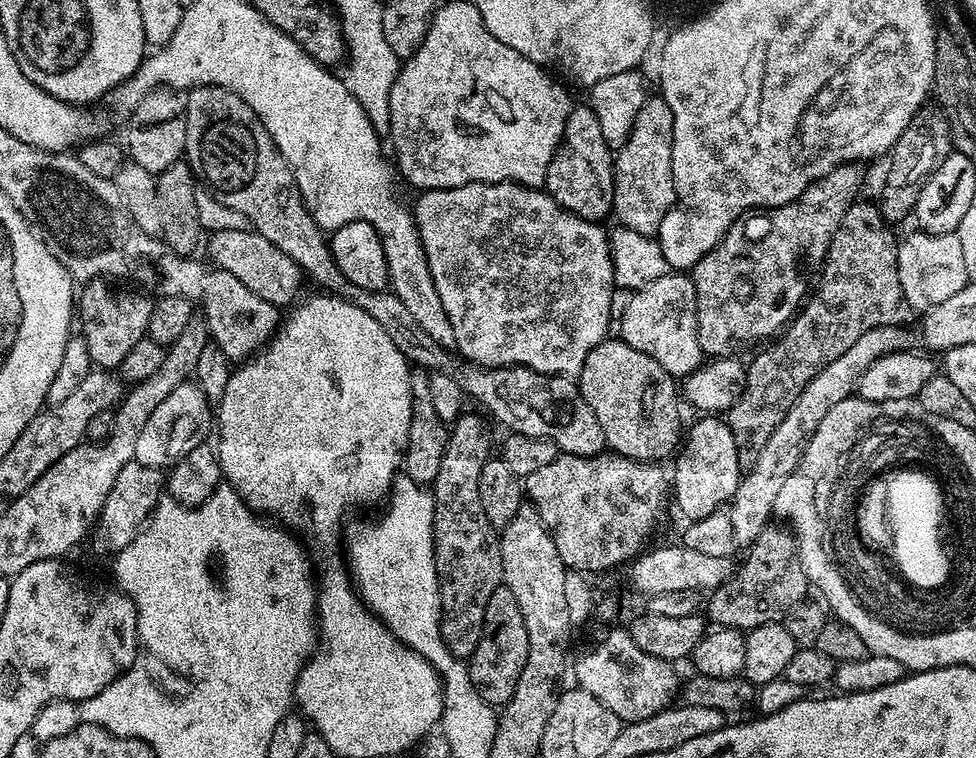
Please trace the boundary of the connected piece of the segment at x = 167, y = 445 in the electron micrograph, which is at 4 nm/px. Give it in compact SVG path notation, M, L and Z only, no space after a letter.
M185 382L178 385L146 418L146 426L142 426L142 434L138 434L138 442L134 442L134 454L139 464L161 470L176 464L194 446L205 443L209 439L208 431L214 428L214 408L206 394L196 382Z

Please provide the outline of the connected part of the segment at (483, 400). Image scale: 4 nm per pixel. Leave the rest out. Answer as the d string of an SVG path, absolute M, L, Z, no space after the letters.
M348 278L340 280L336 288L326 285L327 293L342 297L344 301L365 310L382 326L394 346L417 369L429 373L438 372L454 378L469 399L478 400L493 416L510 431L524 437L546 438L554 441L559 451L565 455L592 457L601 455L606 448L605 435L582 397L579 383L567 376L550 376L543 372L531 371L524 365L502 368L483 368L456 355L451 349L439 346L428 331L411 316L410 310L403 305L400 296L391 290L366 290Z

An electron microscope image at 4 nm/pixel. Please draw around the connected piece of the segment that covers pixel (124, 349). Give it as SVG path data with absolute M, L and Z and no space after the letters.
M104 278L92 279L81 287L81 292L79 289L78 332L86 342L86 350L90 350L93 365L100 370L116 370L131 347L147 337L153 301L147 300L143 291L115 292L107 283Z

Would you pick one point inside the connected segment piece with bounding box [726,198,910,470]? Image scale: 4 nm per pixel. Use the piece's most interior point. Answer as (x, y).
(858, 290)

